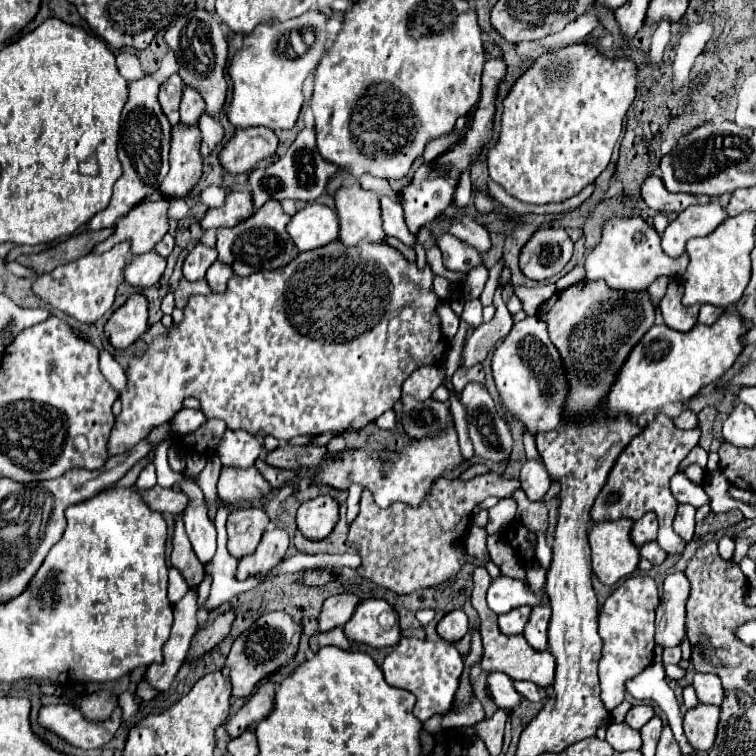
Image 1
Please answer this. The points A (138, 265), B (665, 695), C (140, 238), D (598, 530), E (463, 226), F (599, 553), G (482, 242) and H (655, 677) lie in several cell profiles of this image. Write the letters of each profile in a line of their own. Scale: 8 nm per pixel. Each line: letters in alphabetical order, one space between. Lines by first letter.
A
B H
C
D F
E G

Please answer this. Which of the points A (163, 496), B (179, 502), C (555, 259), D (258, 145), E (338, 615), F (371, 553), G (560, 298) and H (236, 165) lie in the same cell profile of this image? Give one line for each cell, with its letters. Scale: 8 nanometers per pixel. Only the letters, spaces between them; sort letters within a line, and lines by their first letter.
A B
C
D H
E
F
G

